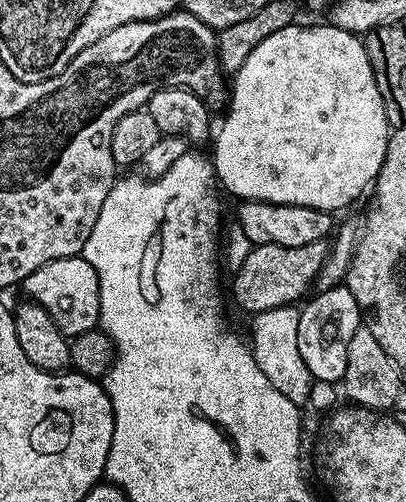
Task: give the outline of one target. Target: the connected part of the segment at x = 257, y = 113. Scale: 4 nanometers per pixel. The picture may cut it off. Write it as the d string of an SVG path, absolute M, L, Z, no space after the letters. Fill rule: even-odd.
M323 22L319 24L316 28L299 28L298 23L290 24L285 30L277 30L277 34L269 34L269 38L265 38L265 42L261 42L261 46L257 46L257 50L253 50L253 54L249 54L249 58L245 58L245 62L241 66L241 70L234 73L233 80L235 80L235 89L231 92L231 109L227 112L227 117L223 120L223 125L218 125L217 135L214 137L215 140L215 156L213 155L213 163L215 165L215 174L218 183L222 185L224 189L228 188L233 195L239 196L240 201L245 200L264 200L270 204L292 204L293 206L313 206L317 210L325 210L332 214L338 213L338 208L347 208L363 191L370 189L374 185L375 180L379 176L379 171L381 166L385 162L385 154L387 153L387 142L389 139L389 125L387 123L387 115L383 109L383 99L381 94L377 90L377 82L375 81L375 75L371 69L371 63L367 57L367 46L366 43L356 33L346 32L340 28L335 28L329 22Z

